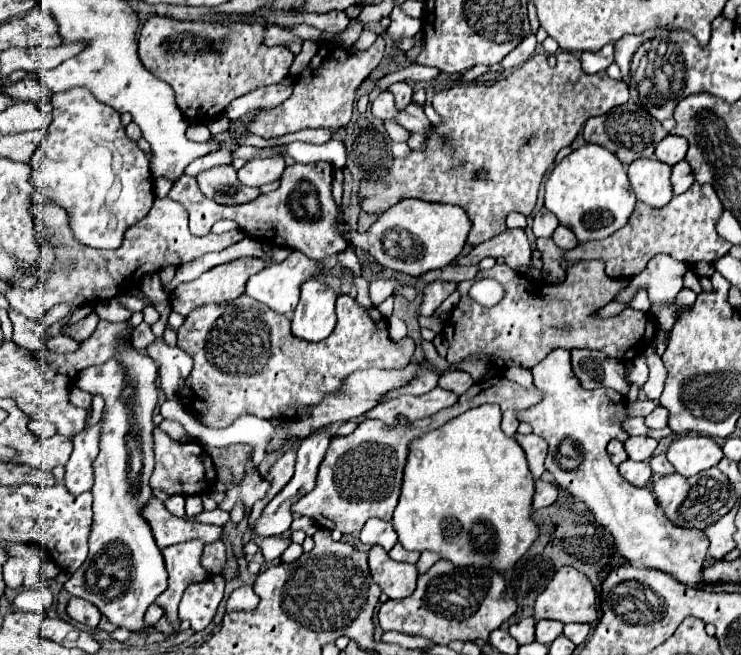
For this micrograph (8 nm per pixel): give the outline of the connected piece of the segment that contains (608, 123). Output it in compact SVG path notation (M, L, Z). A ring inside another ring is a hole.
M628 100L622 106L612 108L608 114L604 116L596 116L590 118L584 126L584 140L604 146L606 150L610 150L614 156L618 156L618 160L622 164L630 164L638 158L652 158L654 156L654 148L656 144L666 136L668 132L662 128L662 124L650 116L648 112L644 112L644 108L640 108L638 104L634 104L632 100Z

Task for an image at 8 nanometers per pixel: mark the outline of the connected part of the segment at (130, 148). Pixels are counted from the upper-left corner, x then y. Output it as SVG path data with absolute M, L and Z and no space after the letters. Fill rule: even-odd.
M70 88L52 94L52 106L52 124L30 160L30 184L36 192L66 210L72 236L80 244L92 248L120 248L126 230L148 214L156 198L152 174L146 164L146 152L126 136L120 114L98 102L86 88Z

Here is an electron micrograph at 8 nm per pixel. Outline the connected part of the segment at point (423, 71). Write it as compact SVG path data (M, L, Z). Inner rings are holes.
M408 64L404 68L396 70L394 74L388 74L386 78L378 80L376 88L386 90L390 84L400 82L400 80L432 80L432 78L436 78L436 74L438 74L436 68L424 68L424 66L418 66L418 64Z

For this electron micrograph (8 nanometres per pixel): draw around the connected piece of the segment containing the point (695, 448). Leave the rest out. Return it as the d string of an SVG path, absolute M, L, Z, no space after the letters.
M686 434L674 438L666 454L676 472L686 478L716 466L724 456L720 444L714 438L698 434Z

